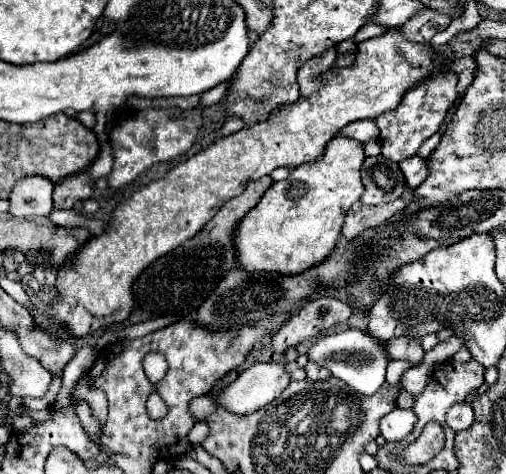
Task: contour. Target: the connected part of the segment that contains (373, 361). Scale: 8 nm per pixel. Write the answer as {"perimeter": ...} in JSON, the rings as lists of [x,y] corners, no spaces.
{"perimeter":[[[344,330],[344,332],[324,336],[320,342],[316,342],[312,348],[306,350],[306,356],[310,356],[310,362],[326,362],[328,358],[332,358],[332,362],[338,362],[338,364],[330,366],[332,376],[340,378],[342,382],[352,386],[356,392],[366,394],[366,396],[374,394],[382,386],[384,374],[386,374],[386,364],[390,360],[382,348],[382,342],[376,338],[370,338],[370,336],[366,340],[366,334],[360,330]]]}

